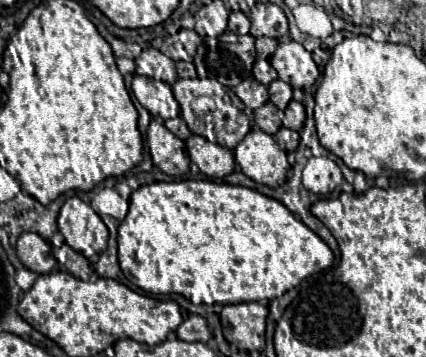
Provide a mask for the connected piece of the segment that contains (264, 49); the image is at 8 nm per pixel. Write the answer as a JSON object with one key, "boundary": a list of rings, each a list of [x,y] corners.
{"boundary":[[[260,36],[256,38],[256,54],[258,58],[270,58],[276,50],[278,42],[274,38],[268,38],[268,36]]]}

